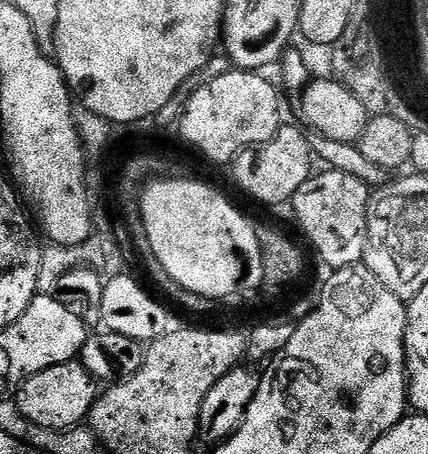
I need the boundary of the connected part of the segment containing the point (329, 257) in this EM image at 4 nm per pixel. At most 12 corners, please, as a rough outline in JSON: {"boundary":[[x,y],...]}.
{"boundary":[[317,171],[290,201],[332,267],[364,259],[370,188]]}

